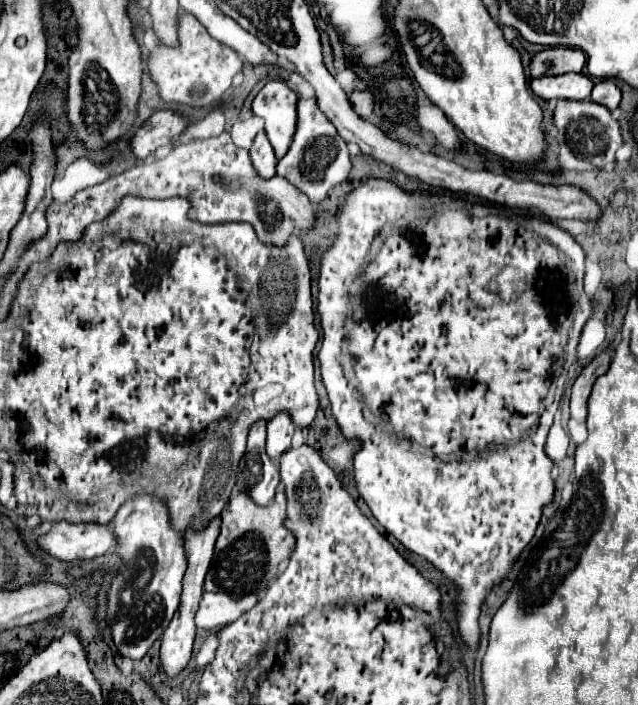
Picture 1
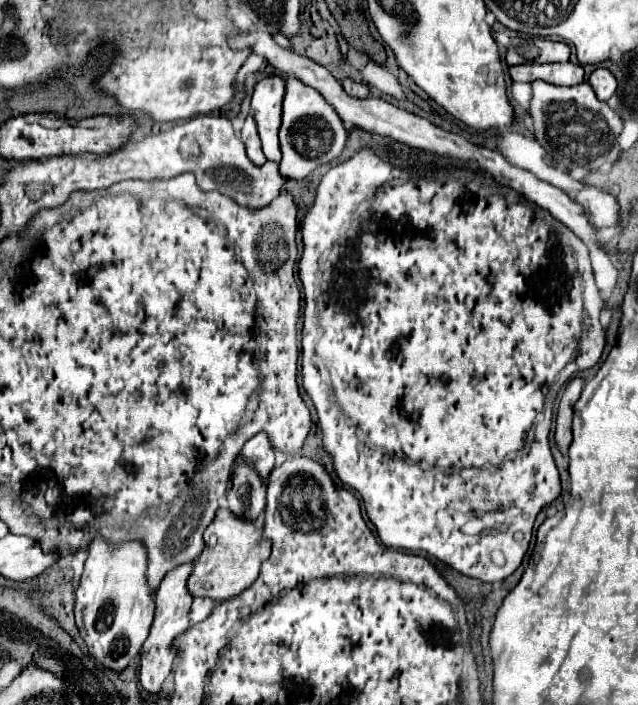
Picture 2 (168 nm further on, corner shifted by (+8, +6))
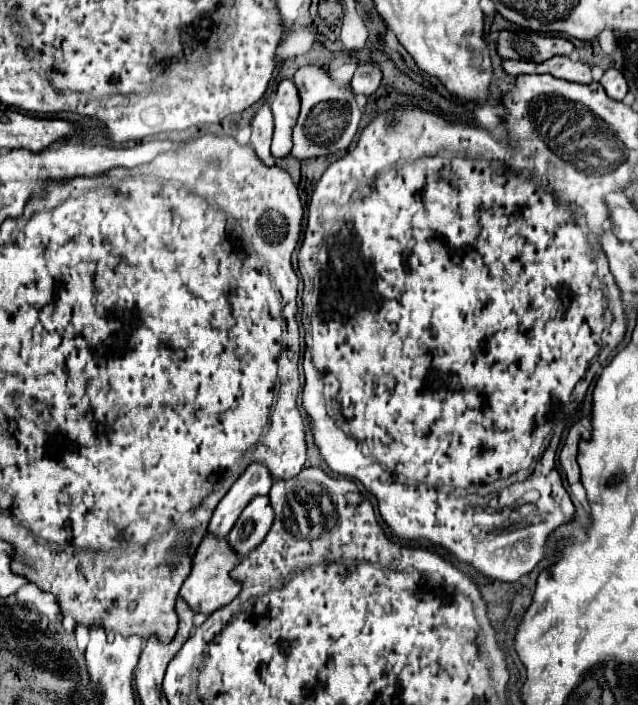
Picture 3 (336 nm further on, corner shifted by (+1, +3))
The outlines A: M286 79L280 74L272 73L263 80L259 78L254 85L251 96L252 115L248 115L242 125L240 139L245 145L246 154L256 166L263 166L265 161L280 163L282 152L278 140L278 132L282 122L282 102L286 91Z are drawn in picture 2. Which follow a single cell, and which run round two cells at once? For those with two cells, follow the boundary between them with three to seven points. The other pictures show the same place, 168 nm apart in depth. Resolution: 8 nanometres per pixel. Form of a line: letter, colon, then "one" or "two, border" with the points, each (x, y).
A: two, border (252, 115), (261, 142), (262, 153), (267, 160)

